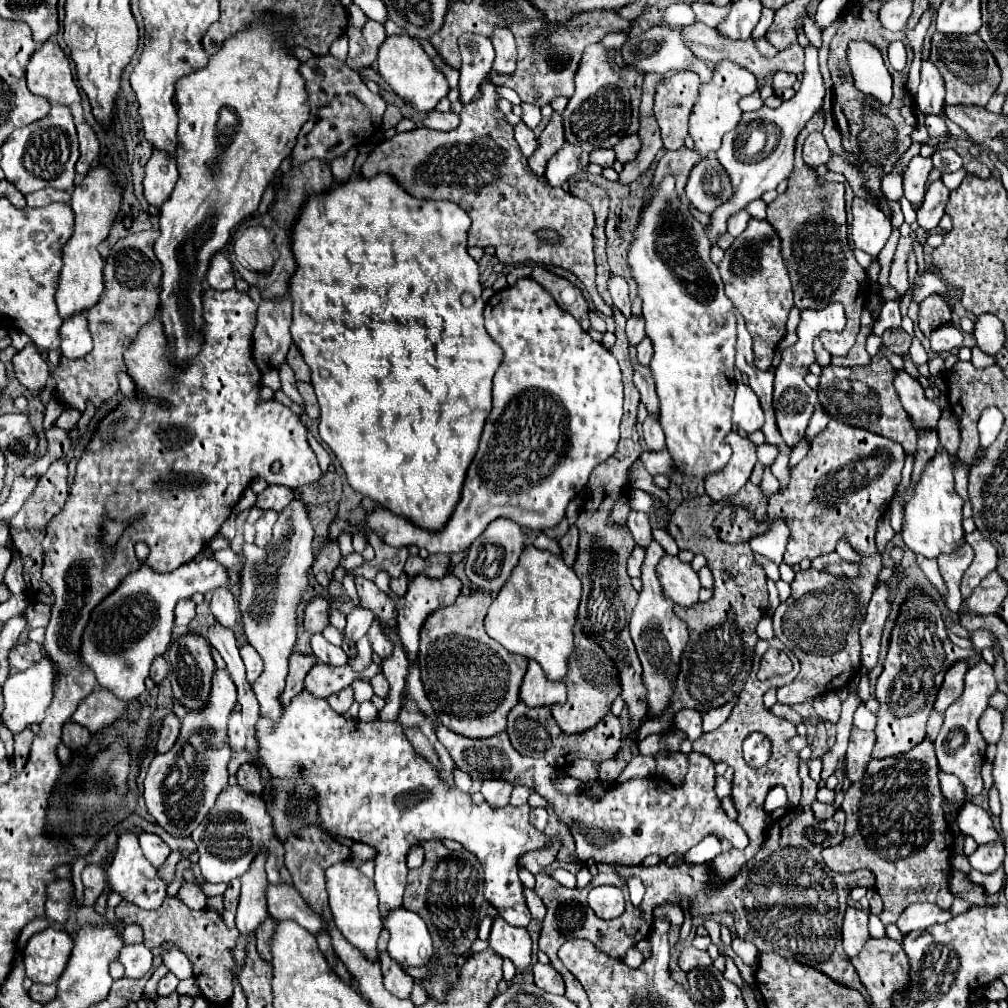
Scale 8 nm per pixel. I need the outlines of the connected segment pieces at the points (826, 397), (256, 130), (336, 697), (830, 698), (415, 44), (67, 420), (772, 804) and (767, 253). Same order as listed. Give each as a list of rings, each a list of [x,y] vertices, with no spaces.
[[[882,357],[878,363],[864,367],[828,365],[820,373],[820,383],[816,389],[818,403],[832,419],[842,421],[850,427],[860,427],[878,433],[882,437],[894,439],[904,447],[906,453],[914,453],[918,433],[914,425],[910,425],[910,415],[906,413],[906,409],[902,409],[902,403],[898,401],[898,393],[892,385],[892,379],[894,379],[894,367],[886,357]]]
[[[250,25],[250,29],[244,29],[240,35],[234,35],[234,37],[228,37],[226,39],[226,45],[222,45],[222,49],[218,49],[216,55],[210,55],[208,59],[208,65],[202,67],[202,69],[196,69],[192,71],[190,75],[186,77],[180,77],[176,83],[174,83],[174,89],[176,89],[176,101],[178,101],[178,149],[176,149],[176,165],[178,165],[178,183],[170,195],[170,199],[162,205],[160,209],[160,237],[156,239],[154,243],[154,253],[162,265],[162,281],[160,281],[160,301],[158,301],[158,319],[166,331],[166,345],[168,349],[172,351],[170,359],[176,361],[176,365],[180,365],[180,369],[184,369],[200,351],[202,351],[202,343],[204,343],[204,333],[202,333],[202,327],[204,327],[204,317],[202,317],[202,291],[204,291],[204,277],[208,273],[208,267],[210,267],[210,259],[220,253],[224,249],[224,245],[228,243],[228,239],[232,237],[232,231],[234,227],[244,221],[246,217],[250,217],[256,209],[258,209],[258,203],[262,199],[262,193],[264,189],[268,187],[268,183],[272,181],[274,173],[278,171],[282,159],[286,155],[292,153],[294,145],[296,145],[296,137],[302,129],[302,125],[308,121],[308,105],[306,105],[306,81],[302,81],[302,75],[298,73],[302,61],[292,53],[292,47],[290,45],[278,45],[278,41],[270,41],[270,29],[266,29],[266,25]]]
[[[346,687],[342,689],[340,693],[334,693],[328,697],[328,703],[332,709],[336,709],[336,713],[346,713],[350,709],[350,705],[354,703],[354,697],[352,697],[352,687]]]
[[[830,693],[826,697],[816,697],[812,703],[818,719],[836,723],[840,717],[840,697],[836,693]]]
[[[388,35],[386,37],[386,41],[378,49],[378,73],[400,99],[412,103],[412,107],[422,113],[432,111],[436,103],[444,99],[450,91],[446,75],[432,63],[432,59],[422,49],[420,41],[410,35]]]
[[[65,408],[60,417],[56,420],[56,426],[70,430],[77,424],[80,416],[81,414],[75,409]]]
[[[780,785],[778,787],[774,787],[770,793],[768,793],[768,797],[766,797],[766,811],[770,813],[770,811],[774,811],[774,809],[778,809],[778,807],[786,807],[786,789],[782,789]]]
[[[750,219],[744,233],[726,249],[726,255],[718,267],[726,285],[726,295],[744,315],[746,327],[754,339],[754,365],[766,371],[772,365],[778,343],[786,335],[786,321],[790,309],[794,307],[792,283],[776,229],[766,219]]]

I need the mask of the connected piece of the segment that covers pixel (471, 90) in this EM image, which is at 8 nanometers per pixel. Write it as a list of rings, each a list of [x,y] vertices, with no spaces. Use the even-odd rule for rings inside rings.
[[[464,33],[458,45],[462,53],[460,99],[462,103],[470,103],[478,93],[478,87],[484,81],[486,73],[490,73],[494,61],[494,47],[492,41],[480,33]]]

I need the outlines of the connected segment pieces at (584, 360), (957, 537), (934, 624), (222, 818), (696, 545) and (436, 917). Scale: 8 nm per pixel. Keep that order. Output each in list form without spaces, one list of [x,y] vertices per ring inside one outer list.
[[[518,279],[514,287],[506,287],[486,303],[486,331],[504,351],[504,359],[494,375],[492,411],[486,419],[480,447],[468,467],[460,501],[440,531],[424,531],[410,519],[376,509],[368,519],[368,531],[378,533],[394,547],[418,545],[428,553],[468,553],[472,541],[498,517],[516,521],[526,529],[546,529],[562,521],[566,505],[586,487],[596,465],[604,463],[618,445],[620,419],[624,403],[622,371],[616,357],[598,341],[594,341],[570,313],[562,311],[542,285],[534,279]]]
[[[946,449],[938,451],[928,465],[924,467],[912,499],[904,507],[904,521],[902,521],[902,539],[908,549],[916,555],[924,557],[938,557],[938,553],[950,553],[964,543],[964,529],[962,529],[962,499],[954,491],[954,473],[950,455]]]
[[[910,595],[900,611],[898,623],[892,631],[888,657],[884,671],[876,683],[876,699],[880,701],[876,723],[874,759],[892,757],[894,753],[906,753],[920,745],[926,735],[926,719],[936,701],[936,693],[944,681],[946,671],[960,659],[968,659],[974,651],[956,647],[946,633],[940,609],[926,595]]]
[[[238,785],[228,787],[220,793],[206,821],[202,821],[202,825],[198,825],[198,829],[192,833],[192,839],[198,847],[196,851],[200,855],[198,865],[202,869],[202,875],[210,883],[230,883],[232,879],[240,877],[242,873],[246,873],[246,869],[250,869],[250,861],[254,861],[258,853],[266,853],[268,881],[274,885],[282,883],[278,869],[284,863],[284,847],[282,841],[274,837],[274,827],[266,803],[262,801],[262,797],[246,793]]]
[[[708,495],[682,501],[674,511],[668,533],[680,549],[702,553],[708,559],[708,567],[714,577],[714,595],[710,601],[682,609],[676,605],[674,613],[688,623],[690,643],[682,655],[682,669],[678,673],[678,687],[672,699],[672,707],[696,707],[702,713],[714,707],[722,707],[738,695],[752,671],[754,647],[758,643],[756,625],[768,607],[766,573],[754,563],[750,543],[726,543],[714,529],[714,519],[722,505],[714,503]]]
[[[426,841],[422,843],[426,861],[420,869],[412,869],[408,873],[408,885],[404,893],[404,907],[418,913],[428,929],[432,931],[434,939],[434,955],[424,967],[406,969],[414,979],[426,977],[426,991],[430,997],[440,1001],[440,991],[444,991],[446,983],[452,983],[462,969],[464,961],[468,959],[470,943],[478,935],[480,921],[490,915],[496,919],[496,909],[484,899],[484,873],[480,861],[450,861],[454,855],[448,851],[442,841]]]

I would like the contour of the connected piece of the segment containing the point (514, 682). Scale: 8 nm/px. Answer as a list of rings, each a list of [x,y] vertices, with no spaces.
[[[474,593],[468,597],[458,595],[458,599],[452,605],[430,613],[420,633],[418,659],[420,659],[420,675],[426,689],[426,697],[432,703],[432,709],[444,727],[472,739],[486,739],[506,729],[506,717],[510,709],[518,703],[518,689],[522,685],[522,679],[528,667],[526,657],[506,651],[486,633],[484,617],[490,605],[492,605],[490,595],[486,597],[482,593]]]

